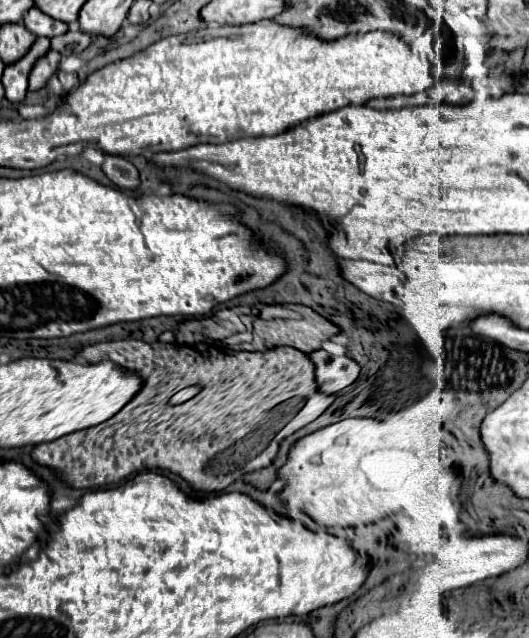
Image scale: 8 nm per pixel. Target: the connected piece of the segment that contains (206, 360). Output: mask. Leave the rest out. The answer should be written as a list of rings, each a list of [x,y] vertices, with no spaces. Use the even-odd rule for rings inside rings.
[[[127,338],[85,346],[79,356],[89,364],[111,358],[117,366],[137,372],[143,386],[113,418],[33,448],[33,462],[51,468],[73,488],[89,490],[117,484],[123,480],[123,474],[131,476],[157,466],[179,474],[195,490],[221,492],[245,472],[269,466],[281,440],[313,422],[335,400],[317,390],[309,358],[289,346],[267,352],[235,352],[225,346],[209,346],[209,354],[205,356],[183,344],[147,344]],[[185,386],[199,386],[201,390],[189,402],[183,402],[183,406],[171,406],[169,398]],[[293,396],[307,398],[307,404],[275,436],[269,448],[255,458],[251,458],[251,454],[237,454],[235,444],[255,430],[271,408]]]

